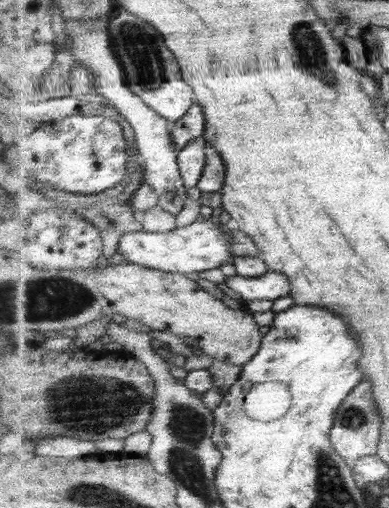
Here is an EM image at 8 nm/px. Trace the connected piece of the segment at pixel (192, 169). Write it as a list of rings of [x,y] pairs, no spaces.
[[[204,136],[192,139],[182,151],[179,152],[180,173],[183,175],[184,185],[188,189],[197,187],[204,167],[206,167],[207,141]]]

